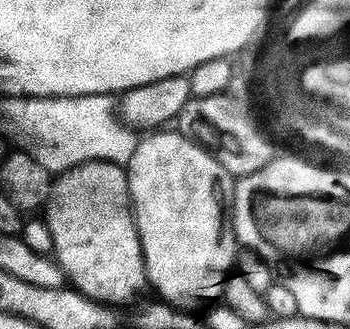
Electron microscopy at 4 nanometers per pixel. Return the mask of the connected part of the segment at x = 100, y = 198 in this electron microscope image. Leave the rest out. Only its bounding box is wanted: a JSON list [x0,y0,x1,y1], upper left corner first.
[42,160,148,306]

